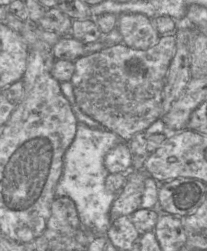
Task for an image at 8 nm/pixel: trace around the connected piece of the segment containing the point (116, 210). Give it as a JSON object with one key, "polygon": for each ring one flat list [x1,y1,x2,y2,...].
{"polygon":[[130,170,127,174,127,182,123,189,118,193,118,197,112,203,110,209,111,220,121,216,131,216,140,209,144,182,148,176,142,170]]}

